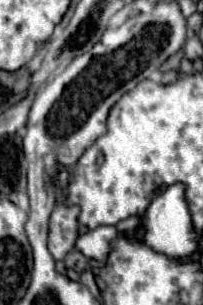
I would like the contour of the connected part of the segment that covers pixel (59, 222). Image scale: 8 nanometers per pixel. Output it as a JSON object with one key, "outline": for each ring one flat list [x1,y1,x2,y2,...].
{"outline":[[60,201,56,203,50,215,50,235,48,249,56,261,62,261,72,249,78,237,78,207,66,207]]}

